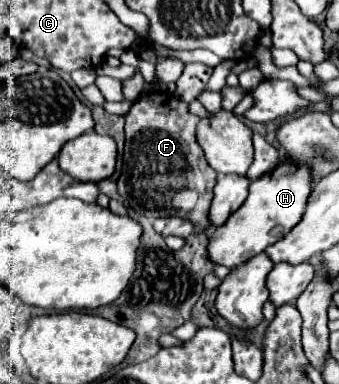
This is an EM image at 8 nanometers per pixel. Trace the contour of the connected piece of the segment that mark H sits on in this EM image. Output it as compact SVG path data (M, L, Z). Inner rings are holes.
M284 160L272 170L250 184L250 194L246 202L226 220L224 226L216 228L210 234L210 258L214 264L222 264L226 268L240 266L264 252L270 244L284 238L304 216L308 196L312 192L312 172L308 166L296 166L292 160Z

